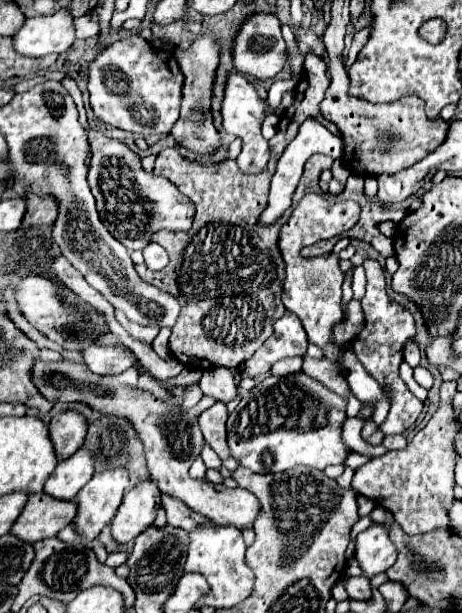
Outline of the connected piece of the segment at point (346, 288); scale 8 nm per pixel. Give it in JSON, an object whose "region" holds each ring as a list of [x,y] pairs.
{"region":[[[349,269],[347,273],[345,273],[345,281],[343,281],[343,299],[341,299],[341,309],[345,311],[347,309],[347,303],[353,299],[353,289],[351,289],[351,273],[353,269]]]}

